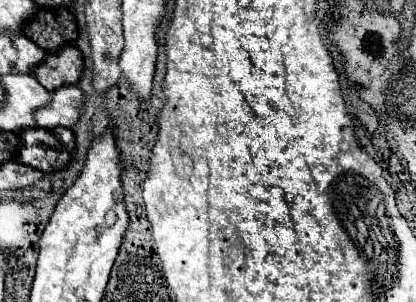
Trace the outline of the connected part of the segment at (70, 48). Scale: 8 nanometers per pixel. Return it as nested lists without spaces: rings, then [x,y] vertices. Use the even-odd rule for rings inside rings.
[[[65,44],[59,52],[49,52],[41,64],[35,66],[33,76],[47,88],[63,84],[77,84],[83,70],[83,56],[75,44]]]

